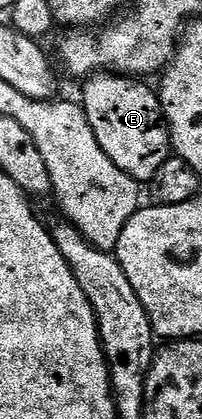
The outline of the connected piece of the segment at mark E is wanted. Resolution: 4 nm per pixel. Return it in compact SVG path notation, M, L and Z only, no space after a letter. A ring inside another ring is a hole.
M97 72L83 83L82 107L106 156L136 182L148 184L169 158L170 143L157 91L140 82L143 81L115 72Z

